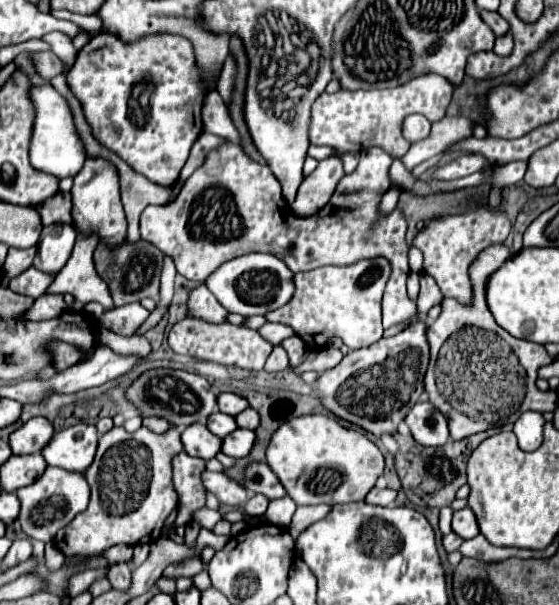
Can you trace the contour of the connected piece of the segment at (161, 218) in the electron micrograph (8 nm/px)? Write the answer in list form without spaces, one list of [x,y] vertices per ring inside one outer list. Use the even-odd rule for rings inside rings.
[[[229,142],[209,152],[205,164],[183,184],[179,196],[173,202],[159,204],[159,206],[151,204],[143,210],[141,236],[147,242],[155,244],[159,250],[163,250],[167,256],[171,256],[181,276],[189,280],[197,280],[197,282],[203,282],[219,264],[231,258],[249,254],[249,252],[273,254],[281,258],[293,272],[305,272],[305,270],[313,270],[319,266],[327,266],[327,264],[347,266],[363,258],[385,256],[391,262],[393,272],[391,272],[391,278],[387,282],[385,296],[383,296],[383,328],[395,326],[401,322],[413,322],[417,314],[417,304],[407,296],[407,288],[405,288],[405,282],[409,276],[409,264],[407,264],[409,246],[405,242],[407,222],[399,210],[391,212],[389,216],[377,218],[377,206],[381,200],[381,194],[391,186],[387,178],[391,162],[393,158],[379,146],[371,146],[363,150],[359,166],[355,168],[353,174],[347,174],[339,182],[329,204],[309,218],[299,218],[291,212],[291,208],[283,200],[281,184],[271,172],[271,168],[267,168],[267,164],[255,162],[239,146]]]

